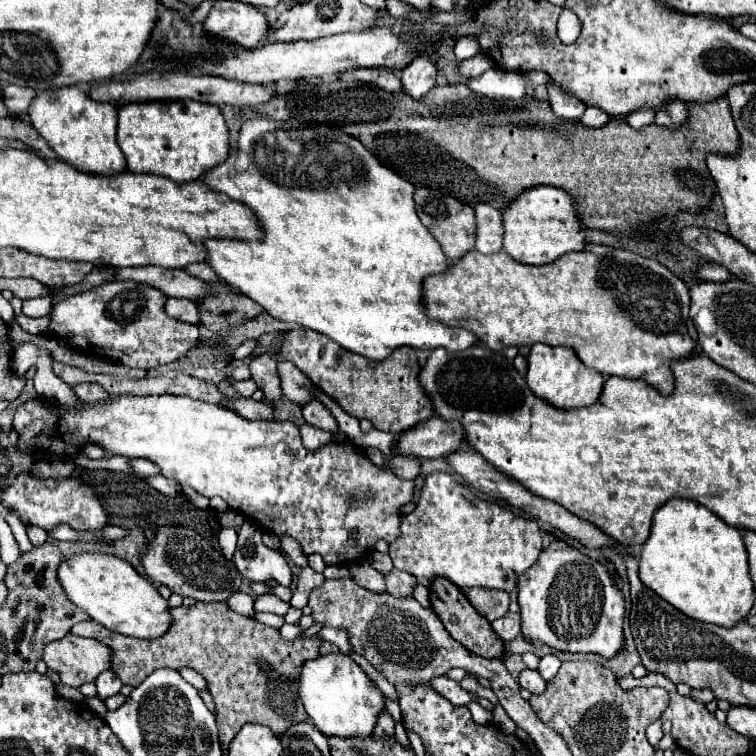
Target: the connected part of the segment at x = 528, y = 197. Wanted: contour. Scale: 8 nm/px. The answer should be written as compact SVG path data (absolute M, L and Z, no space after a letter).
M537 186L521 194L509 208L503 210L503 250L521 264L549 264L565 252L583 250L587 246L585 228L577 214L577 202L573 194L563 188Z

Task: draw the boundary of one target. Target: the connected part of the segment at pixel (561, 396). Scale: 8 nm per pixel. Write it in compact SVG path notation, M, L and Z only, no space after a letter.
M535 344L529 354L529 370L527 370L527 384L545 402L559 410L571 410L571 408L581 408L595 404L597 398L601 396L605 376L601 376L597 370L587 368L581 360L575 358L575 352L561 346L561 348L551 348L547 344Z

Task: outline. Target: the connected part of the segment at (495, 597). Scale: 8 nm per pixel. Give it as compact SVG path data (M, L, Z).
M471 588L465 596L473 604L473 608L481 616L485 616L489 622L501 618L509 610L509 594L507 592L501 592L501 590Z

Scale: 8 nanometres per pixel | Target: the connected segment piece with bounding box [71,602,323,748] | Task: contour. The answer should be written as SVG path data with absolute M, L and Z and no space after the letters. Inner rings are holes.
M195 602L193 606L179 606L171 610L173 614L173 626L169 628L167 634L163 634L157 640L139 640L139 638L129 638L117 632L111 632L103 626L99 626L97 622L89 620L89 622L77 622L71 632L77 636L85 636L85 638L95 638L97 642L105 644L111 648L111 670L121 678L123 684L129 686L139 686L153 670L165 666L165 668L193 668L195 672L199 672L207 684L209 684L209 692L213 696L213 702L217 706L217 726L219 726L219 738L221 738L221 746L227 748L231 738L243 728L243 724L247 722L257 722L257 724L265 724L271 730L275 730L277 736L285 734L291 726L299 724L299 722L309 722L309 716L301 704L299 698L299 672L303 662L313 660L319 656L319 646L321 646L321 638L319 636L311 636L311 638L297 638L297 640L285 640L277 628L265 626L261 622L257 622L255 618L249 616L241 616L237 612L233 612L229 608L227 602Z

